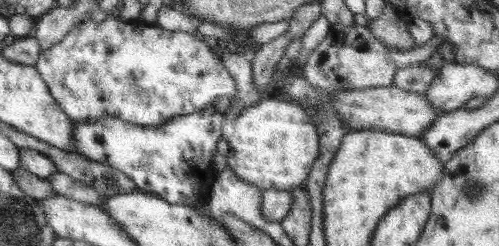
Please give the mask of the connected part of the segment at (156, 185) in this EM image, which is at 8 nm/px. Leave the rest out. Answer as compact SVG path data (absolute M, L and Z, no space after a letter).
M211 106L191 115L180 116L180 120L172 119L164 125L142 126L124 122L124 120L104 115L95 121L74 121L75 153L91 161L96 161L120 170L132 182L136 183L138 190L150 195L163 197L170 204L194 204L196 201L208 200L209 188L215 181L218 172L214 171L212 157L216 144L226 135L222 131L225 113L216 113Z

